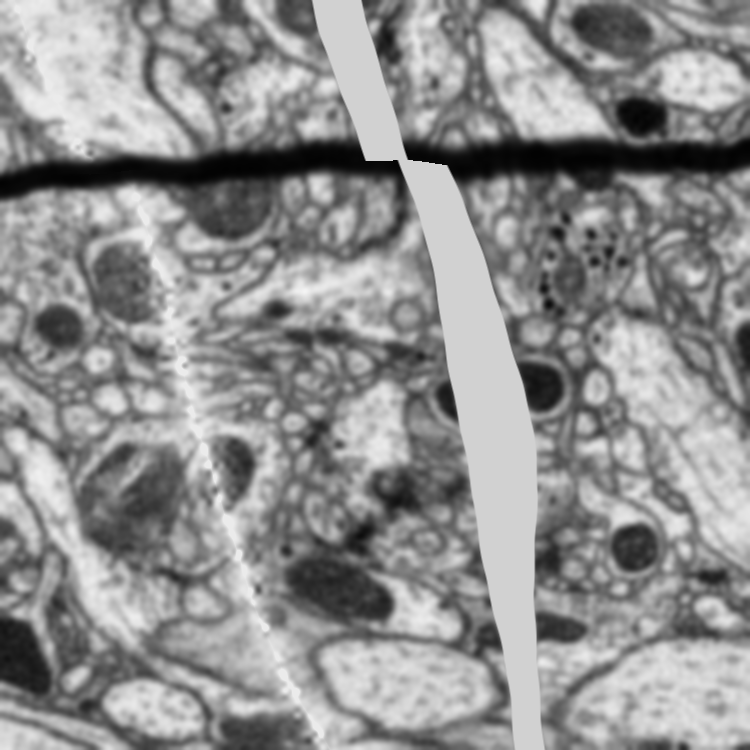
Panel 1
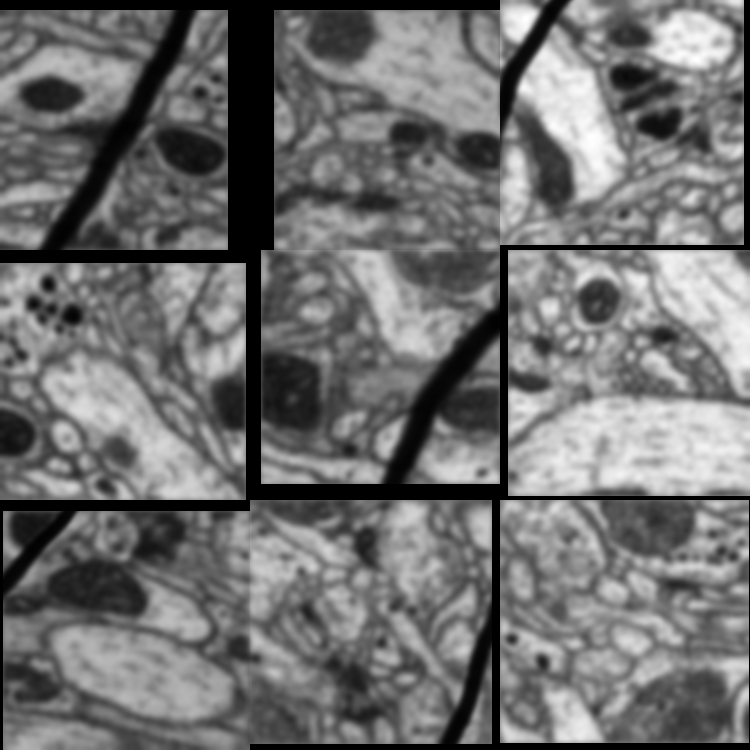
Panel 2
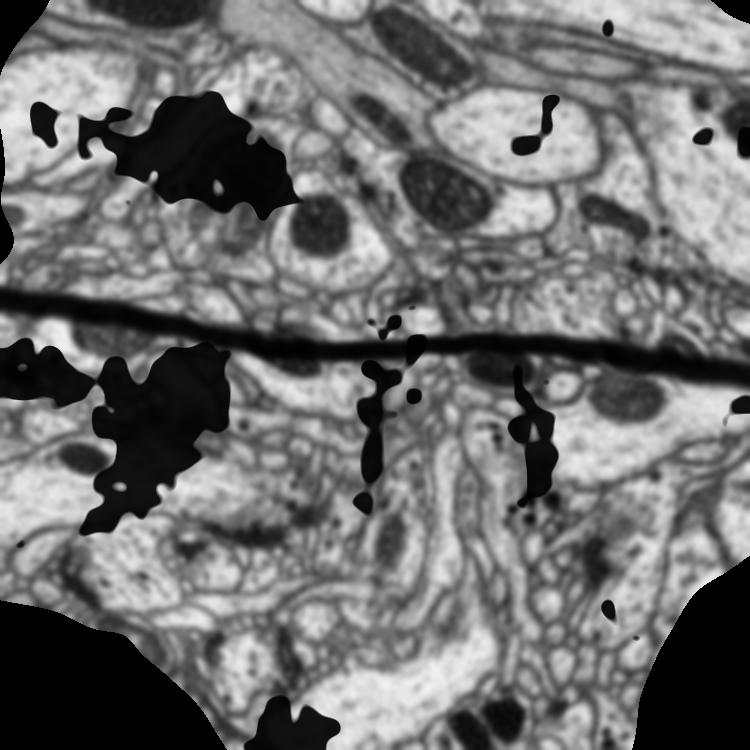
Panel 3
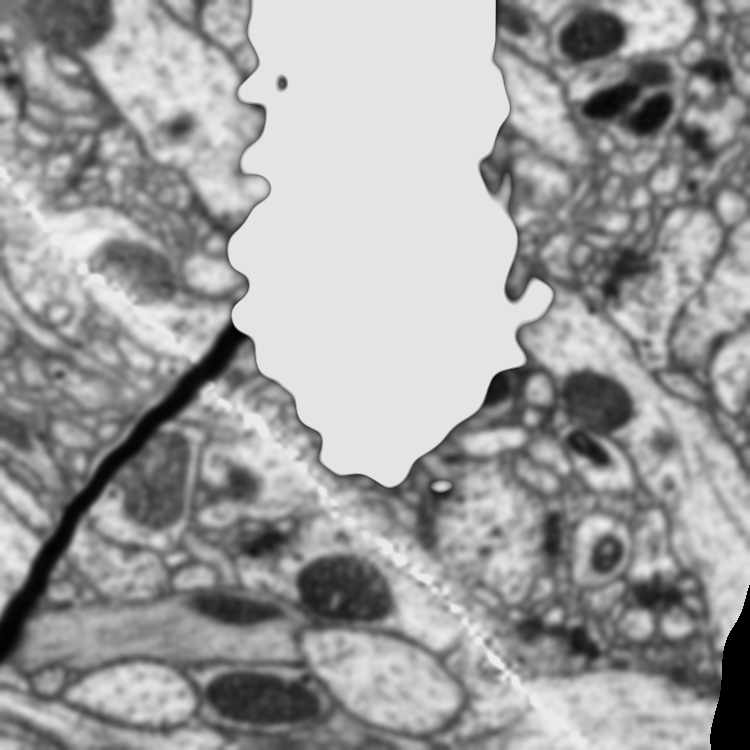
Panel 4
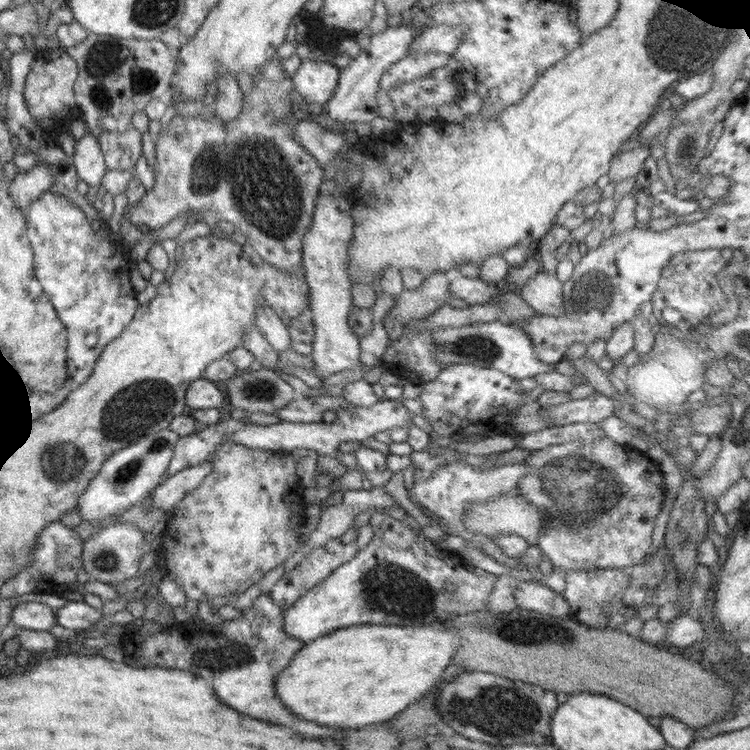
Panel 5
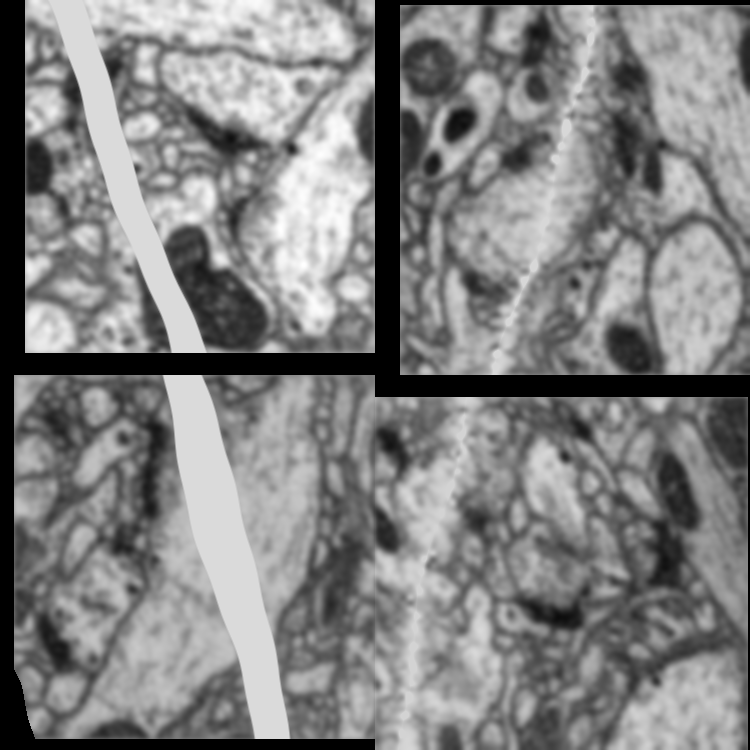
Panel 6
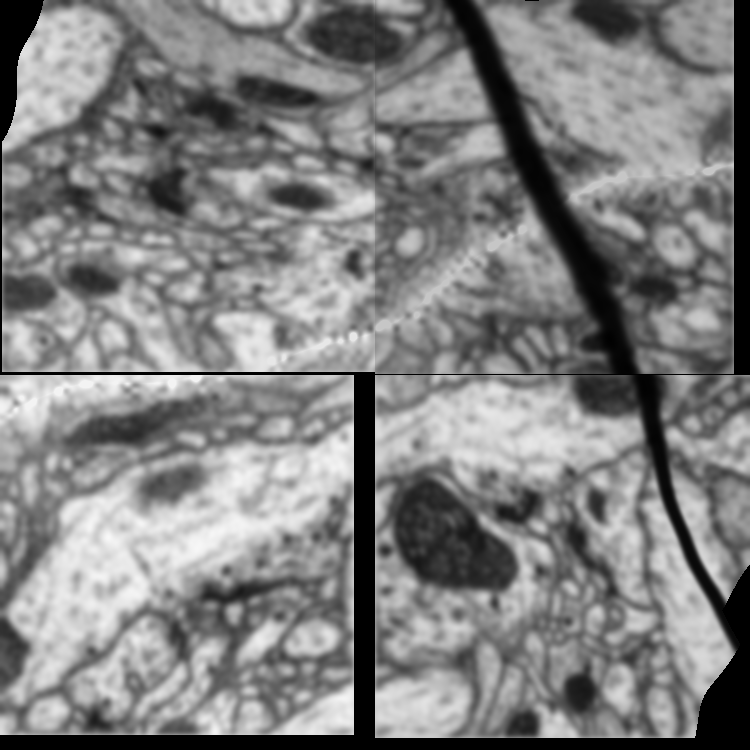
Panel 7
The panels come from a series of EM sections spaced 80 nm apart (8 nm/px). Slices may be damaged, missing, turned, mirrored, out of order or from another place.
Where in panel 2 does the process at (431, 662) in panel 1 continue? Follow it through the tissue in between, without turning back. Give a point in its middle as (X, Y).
(151, 675)

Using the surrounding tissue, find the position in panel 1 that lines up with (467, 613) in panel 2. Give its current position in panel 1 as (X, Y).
(461, 113)

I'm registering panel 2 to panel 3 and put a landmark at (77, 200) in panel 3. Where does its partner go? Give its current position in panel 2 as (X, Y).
(524, 691)

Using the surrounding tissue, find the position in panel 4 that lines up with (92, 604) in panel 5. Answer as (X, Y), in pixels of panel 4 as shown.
(617, 608)

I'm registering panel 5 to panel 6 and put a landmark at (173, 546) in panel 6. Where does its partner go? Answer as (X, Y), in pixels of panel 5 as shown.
(485, 141)

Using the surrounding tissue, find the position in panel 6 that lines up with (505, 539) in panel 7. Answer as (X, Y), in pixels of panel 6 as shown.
(209, 235)

